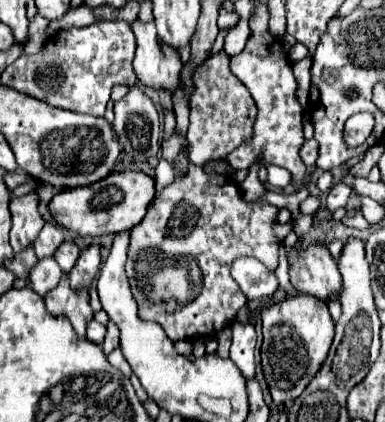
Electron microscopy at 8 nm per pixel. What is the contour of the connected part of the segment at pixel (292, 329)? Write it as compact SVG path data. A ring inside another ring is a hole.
M308 294L286 298L262 310L262 370L274 404L296 400L322 368L334 338L334 320L328 306Z

